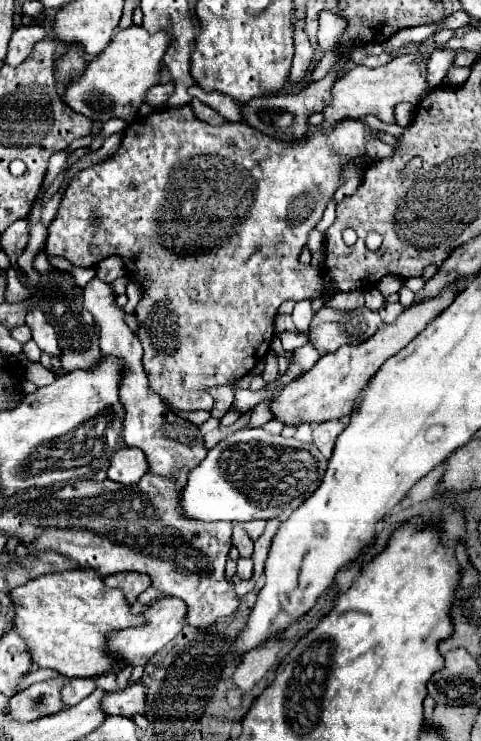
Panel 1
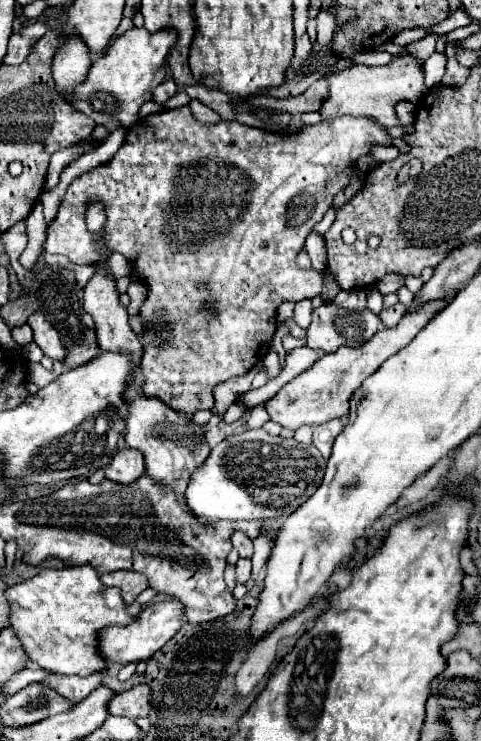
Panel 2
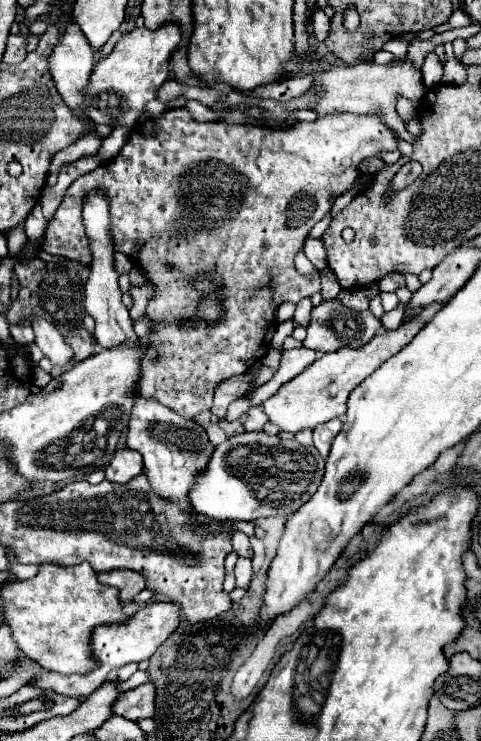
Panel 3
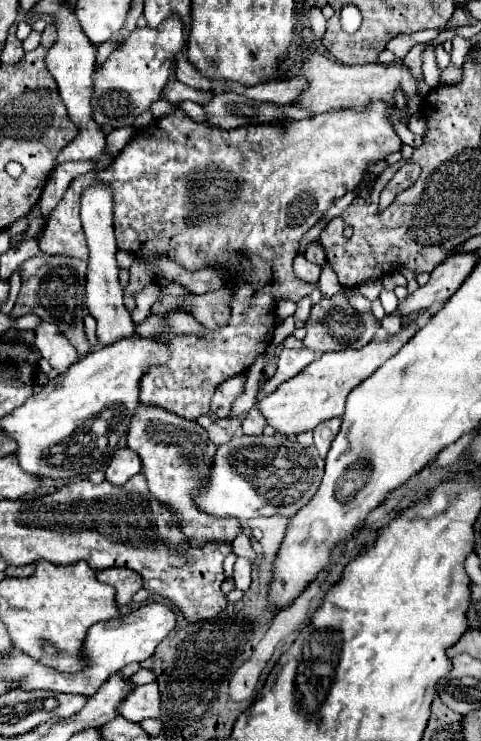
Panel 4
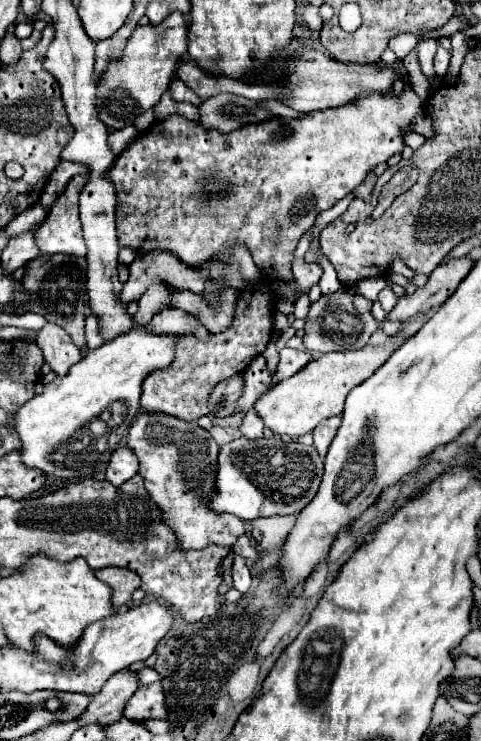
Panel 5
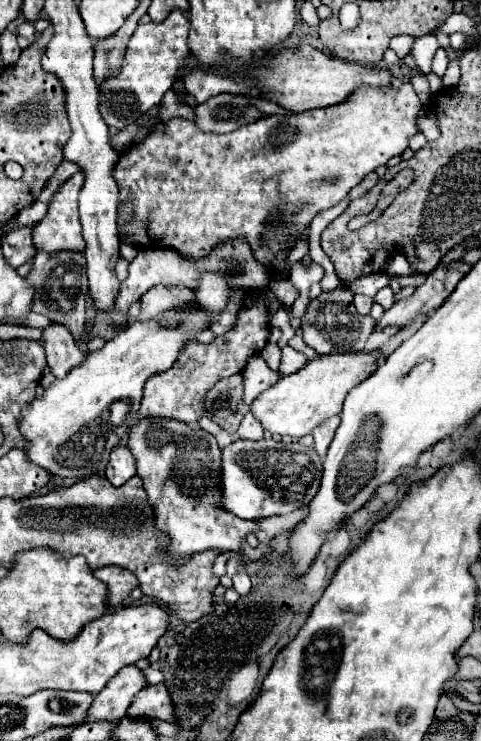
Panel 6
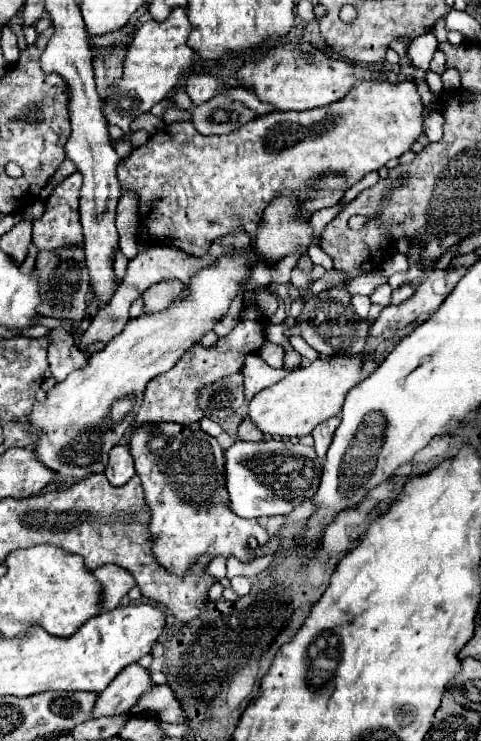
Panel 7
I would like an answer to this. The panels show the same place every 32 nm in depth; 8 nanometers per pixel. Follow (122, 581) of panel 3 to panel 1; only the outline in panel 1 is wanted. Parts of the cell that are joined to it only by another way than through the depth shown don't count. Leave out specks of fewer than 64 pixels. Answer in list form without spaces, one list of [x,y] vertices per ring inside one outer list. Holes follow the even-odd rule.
[[[128,572],[128,574],[112,574],[112,576],[106,576],[104,578],[104,584],[110,586],[110,588],[120,588],[126,596],[126,600],[130,604],[136,602],[136,598],[152,584],[150,578],[146,574],[134,574],[134,572]]]

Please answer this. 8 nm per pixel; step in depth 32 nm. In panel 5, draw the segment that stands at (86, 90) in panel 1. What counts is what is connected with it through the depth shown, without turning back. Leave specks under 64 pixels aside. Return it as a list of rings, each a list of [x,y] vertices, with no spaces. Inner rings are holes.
[[[172,12],[158,26],[136,26],[126,42],[118,60],[112,60],[108,68],[96,80],[96,110],[100,122],[120,130],[136,120],[136,116],[150,110],[160,96],[168,90],[170,78],[178,68],[186,52],[186,20],[180,12]]]

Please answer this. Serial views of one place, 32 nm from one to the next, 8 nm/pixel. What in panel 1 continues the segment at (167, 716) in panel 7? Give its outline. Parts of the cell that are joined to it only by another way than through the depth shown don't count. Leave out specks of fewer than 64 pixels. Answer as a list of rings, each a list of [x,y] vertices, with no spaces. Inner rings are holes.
[[[130,684],[124,690],[108,692],[102,698],[102,710],[106,716],[120,714],[120,716],[132,716],[136,712],[146,712],[146,688],[142,684]]]

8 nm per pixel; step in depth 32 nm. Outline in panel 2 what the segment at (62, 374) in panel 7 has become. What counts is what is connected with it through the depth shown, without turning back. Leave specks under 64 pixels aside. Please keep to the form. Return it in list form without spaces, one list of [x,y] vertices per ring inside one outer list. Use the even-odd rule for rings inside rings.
[[[34,312],[28,316],[28,326],[34,332],[34,342],[40,346],[40,350],[50,356],[52,360],[64,360],[66,348],[60,342],[60,334],[46,322],[42,312]]]

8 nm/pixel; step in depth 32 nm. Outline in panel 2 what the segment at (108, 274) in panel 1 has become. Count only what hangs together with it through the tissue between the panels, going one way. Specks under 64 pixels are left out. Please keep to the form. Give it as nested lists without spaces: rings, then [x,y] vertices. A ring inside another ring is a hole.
[[[112,254],[110,258],[108,258],[108,262],[110,262],[110,272],[112,272],[112,276],[114,278],[120,278],[120,276],[130,276],[130,268],[128,268],[128,260],[124,260],[124,256],[120,256],[120,254]]]

